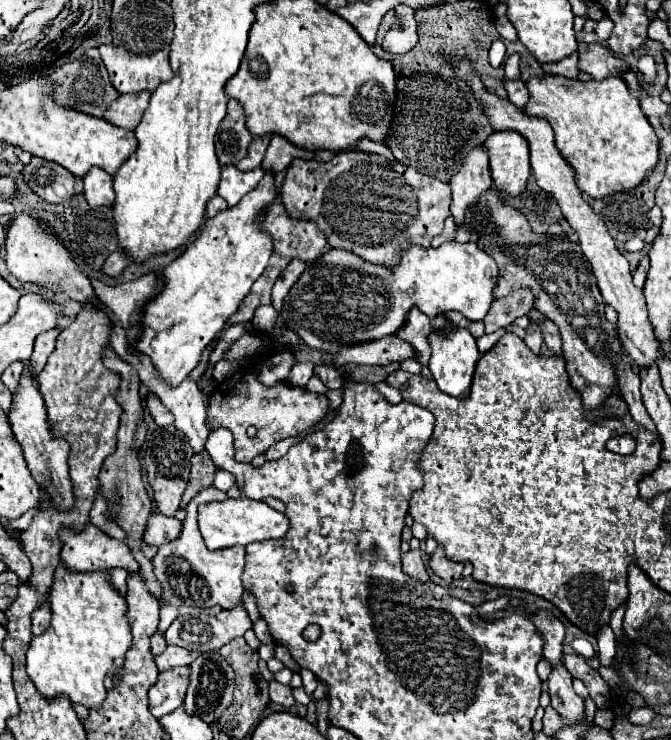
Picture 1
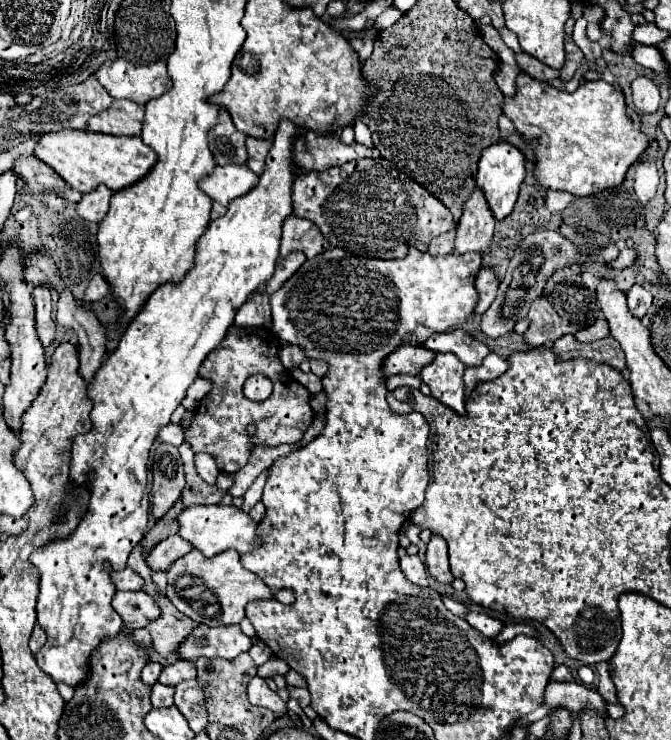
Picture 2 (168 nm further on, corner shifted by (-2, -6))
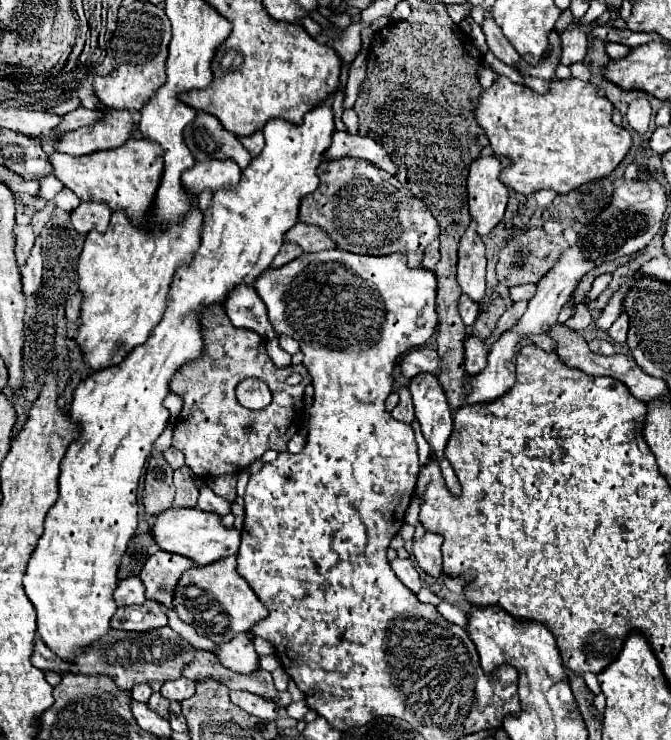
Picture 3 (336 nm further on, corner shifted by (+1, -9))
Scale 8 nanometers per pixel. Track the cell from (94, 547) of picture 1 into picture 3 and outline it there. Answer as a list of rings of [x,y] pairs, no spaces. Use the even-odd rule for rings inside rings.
[[[130,576],[130,578],[122,580],[114,590],[114,600],[116,600],[118,606],[132,606],[132,604],[146,602],[140,578],[138,576]]]

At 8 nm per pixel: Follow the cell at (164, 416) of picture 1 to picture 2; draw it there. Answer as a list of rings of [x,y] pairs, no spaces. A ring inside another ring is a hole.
[[[167,423],[167,425],[163,425],[159,429],[159,439],[165,441],[165,443],[173,443],[175,447],[179,447],[181,441],[183,441],[183,431],[181,431],[181,427],[177,423]]]

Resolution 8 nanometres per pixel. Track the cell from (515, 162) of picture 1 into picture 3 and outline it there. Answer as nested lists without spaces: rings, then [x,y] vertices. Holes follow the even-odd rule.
[[[488,156],[478,158],[468,170],[468,210],[470,218],[478,224],[480,236],[488,234],[504,216],[508,202],[508,188],[498,180],[504,162]]]

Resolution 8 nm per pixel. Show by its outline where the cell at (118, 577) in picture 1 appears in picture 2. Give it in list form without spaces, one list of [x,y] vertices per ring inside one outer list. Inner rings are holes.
[[[117,591],[113,597],[113,607],[119,611],[123,625],[129,623],[133,629],[145,627],[151,619],[159,615],[159,607],[143,591]]]

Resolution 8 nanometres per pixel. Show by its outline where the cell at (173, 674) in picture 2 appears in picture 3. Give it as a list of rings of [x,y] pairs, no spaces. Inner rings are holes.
[[[178,678],[174,682],[164,682],[162,688],[160,688],[160,694],[166,698],[166,700],[176,700],[176,702],[182,702],[186,698],[190,698],[194,694],[196,686],[194,682],[190,682],[188,678]]]

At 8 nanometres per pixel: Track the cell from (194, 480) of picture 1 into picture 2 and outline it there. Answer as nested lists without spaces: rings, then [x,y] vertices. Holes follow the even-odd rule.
[[[179,499],[179,501],[173,505],[173,509],[169,509],[169,513],[163,515],[163,517],[155,523],[155,527],[145,533],[145,537],[143,537],[143,551],[145,551],[145,555],[151,551],[153,545],[157,545],[157,541],[163,541],[165,537],[177,533],[177,529],[179,529],[177,515],[179,515],[183,509],[185,509],[185,503],[183,503],[183,499]]]

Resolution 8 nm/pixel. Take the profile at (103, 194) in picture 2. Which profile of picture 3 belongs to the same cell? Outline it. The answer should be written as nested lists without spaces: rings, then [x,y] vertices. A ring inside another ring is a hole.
[[[80,202],[80,206],[70,214],[70,222],[78,234],[88,234],[92,230],[104,234],[110,224],[110,208],[96,202]]]

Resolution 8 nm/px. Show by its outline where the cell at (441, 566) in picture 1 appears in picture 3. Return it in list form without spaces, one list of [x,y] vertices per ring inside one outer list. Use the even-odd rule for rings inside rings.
[[[426,532],[422,538],[414,540],[414,544],[412,544],[412,552],[414,552],[418,566],[434,578],[438,578],[442,574],[440,546],[442,546],[442,536],[432,534],[432,532]]]

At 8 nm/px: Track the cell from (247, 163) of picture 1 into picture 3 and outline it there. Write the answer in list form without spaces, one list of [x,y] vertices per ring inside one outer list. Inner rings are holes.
[[[260,130],[254,132],[254,134],[250,134],[250,136],[242,136],[242,138],[238,138],[238,140],[240,140],[242,146],[250,152],[250,156],[258,156],[258,154],[262,152],[262,148],[264,148],[264,136],[262,136]]]

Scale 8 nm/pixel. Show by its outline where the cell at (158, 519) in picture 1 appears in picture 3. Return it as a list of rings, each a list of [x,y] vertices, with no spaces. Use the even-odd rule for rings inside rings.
[[[162,550],[152,554],[138,576],[146,588],[146,598],[166,608],[174,608],[172,600],[178,578],[192,566],[194,562],[190,562],[190,558],[182,558],[178,554],[166,554]]]

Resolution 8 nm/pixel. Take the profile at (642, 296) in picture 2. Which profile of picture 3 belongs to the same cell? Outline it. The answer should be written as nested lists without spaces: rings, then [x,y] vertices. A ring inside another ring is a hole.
[[[620,314],[618,320],[608,328],[608,336],[612,338],[612,342],[624,344],[626,342],[626,332],[628,332],[628,318],[626,318],[626,314]]]

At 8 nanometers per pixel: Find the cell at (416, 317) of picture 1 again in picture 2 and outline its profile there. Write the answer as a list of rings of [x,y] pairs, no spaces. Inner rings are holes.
[[[455,329],[449,333],[435,333],[433,337],[429,337],[425,343],[421,343],[423,347],[429,347],[431,351],[449,351],[449,353],[457,353],[457,357],[467,365],[481,365],[483,359],[491,353],[491,349],[485,343],[475,341],[473,337],[469,337],[469,333]]]

